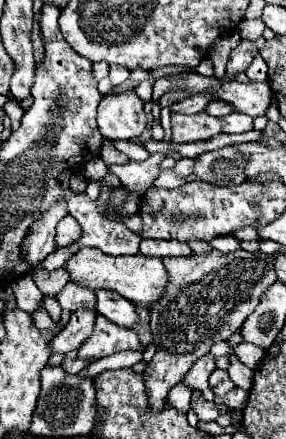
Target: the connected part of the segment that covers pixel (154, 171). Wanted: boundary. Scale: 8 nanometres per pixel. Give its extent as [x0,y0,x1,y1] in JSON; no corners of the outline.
[108,153,164,197]

